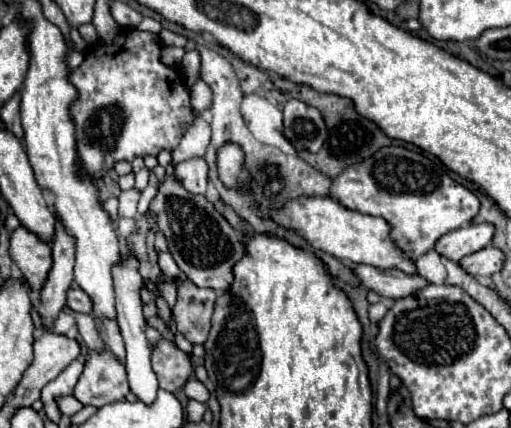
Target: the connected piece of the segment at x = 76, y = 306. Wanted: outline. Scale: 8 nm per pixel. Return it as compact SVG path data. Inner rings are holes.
M71 288L71 290L67 292L67 302L65 302L65 306L71 308L71 310L75 310L75 312L83 312L83 314L89 314L91 308L93 308L89 296L87 296L83 290L79 290L79 288Z

